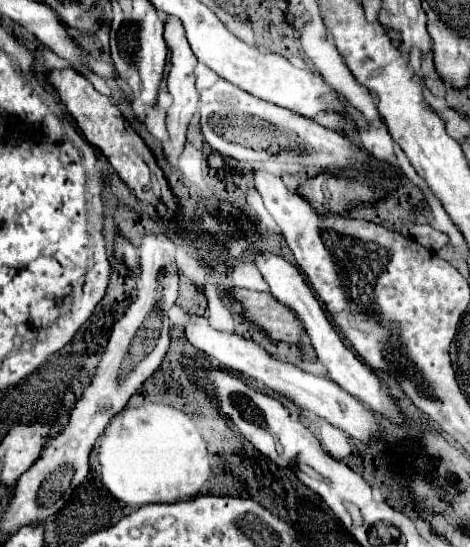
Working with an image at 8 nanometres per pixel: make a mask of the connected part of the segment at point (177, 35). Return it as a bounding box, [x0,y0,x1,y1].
[163,16,199,168]

